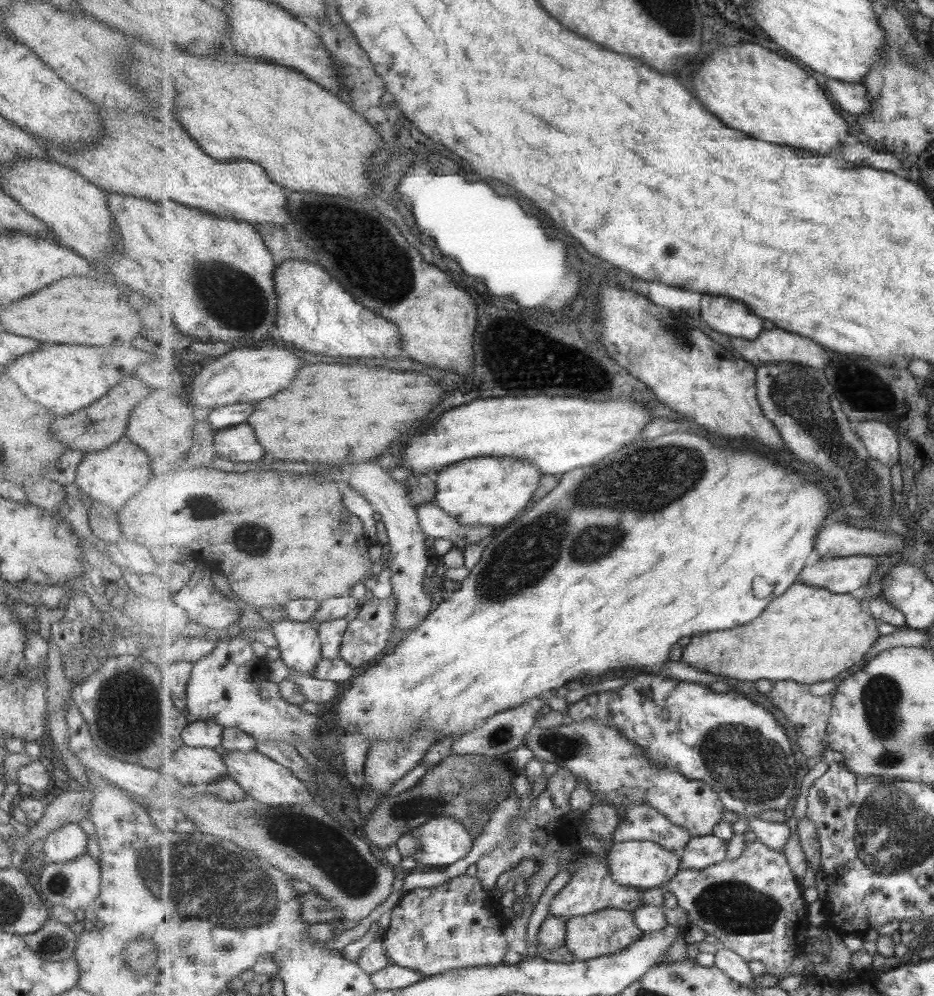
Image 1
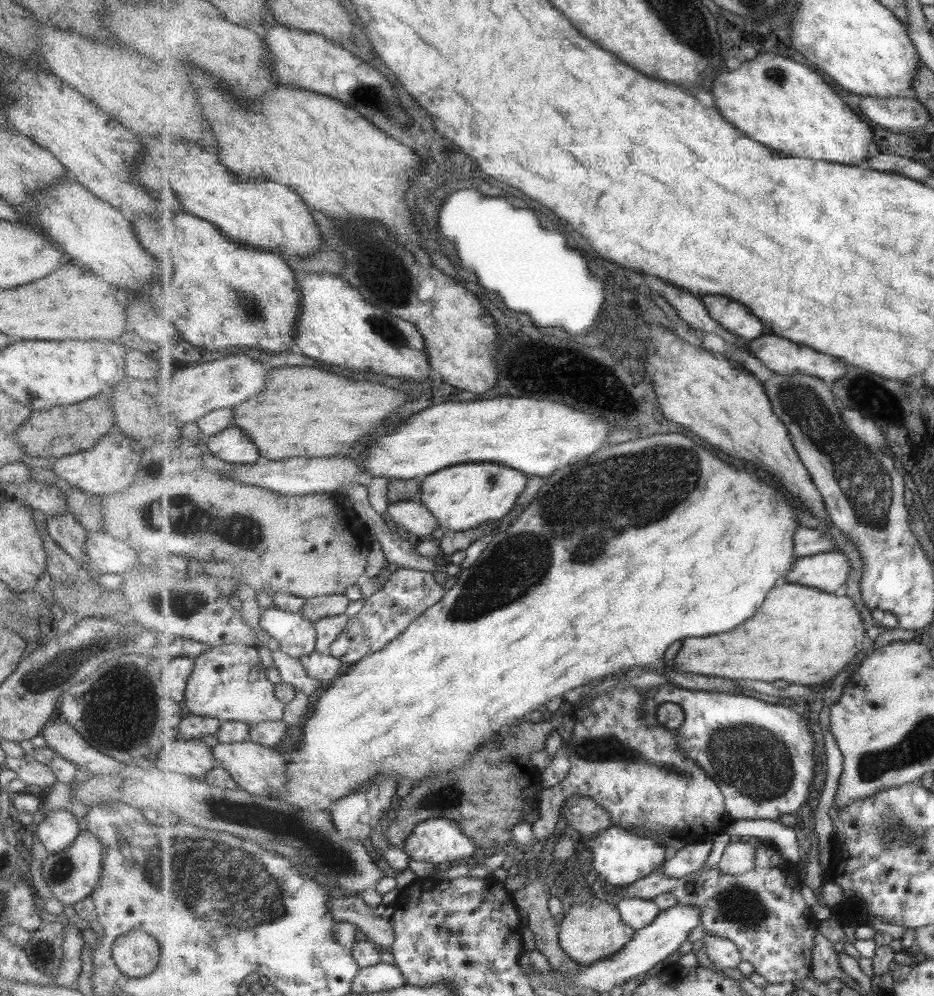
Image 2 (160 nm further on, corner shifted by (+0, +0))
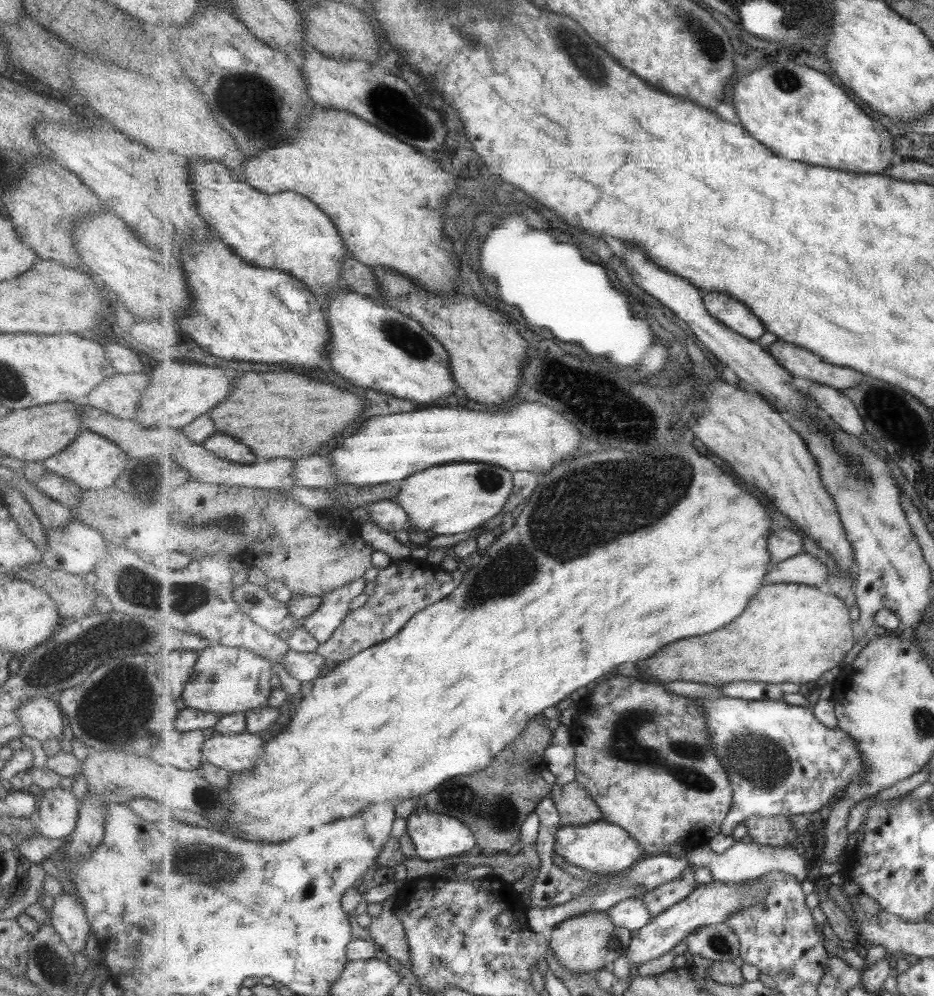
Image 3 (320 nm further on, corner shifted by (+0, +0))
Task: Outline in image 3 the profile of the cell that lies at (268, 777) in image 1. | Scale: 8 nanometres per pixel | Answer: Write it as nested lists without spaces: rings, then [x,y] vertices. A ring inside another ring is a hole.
[[[247,730],[228,735],[215,732],[206,739],[202,751],[205,760],[234,773],[255,768],[263,745],[261,735]]]

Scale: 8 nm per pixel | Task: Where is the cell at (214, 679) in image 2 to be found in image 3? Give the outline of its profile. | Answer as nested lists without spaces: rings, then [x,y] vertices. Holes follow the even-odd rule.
[[[211,644],[205,651],[200,652],[200,658],[190,681],[184,688],[181,704],[205,712],[218,715],[245,713],[268,706],[268,698],[275,690],[271,687],[273,668],[271,661],[266,660],[244,647],[236,648]]]

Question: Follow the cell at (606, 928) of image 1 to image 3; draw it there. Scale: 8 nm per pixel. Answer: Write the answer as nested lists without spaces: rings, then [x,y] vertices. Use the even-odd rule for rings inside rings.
[[[587,912],[562,922],[549,935],[550,948],[565,968],[573,974],[595,974],[598,970],[611,969],[621,955],[627,955],[635,932],[613,924],[609,913]]]

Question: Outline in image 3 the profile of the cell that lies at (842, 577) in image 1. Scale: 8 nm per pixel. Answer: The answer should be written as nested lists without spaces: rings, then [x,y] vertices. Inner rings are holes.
[[[801,553],[777,566],[772,564],[765,576],[764,585],[796,583],[818,587],[826,584],[827,577],[827,568],[823,563],[809,554]]]

